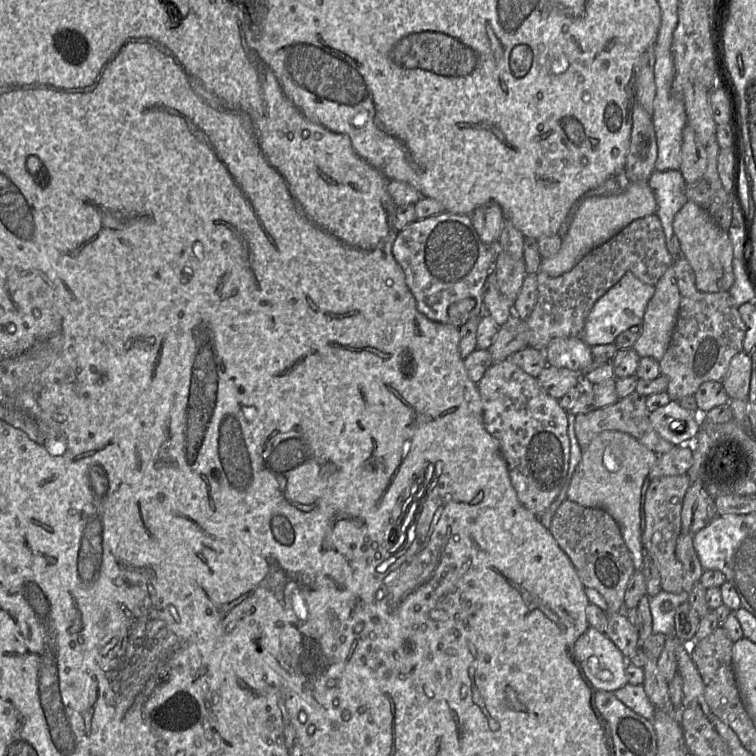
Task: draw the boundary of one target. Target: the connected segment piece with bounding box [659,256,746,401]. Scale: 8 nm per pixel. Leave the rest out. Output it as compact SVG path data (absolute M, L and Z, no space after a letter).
M676 257L674 270L680 293L680 309L670 345L660 362L660 374L668 379L670 400L694 395L708 381L722 381L731 359L742 351L746 326L729 291L709 293L696 287L695 273L685 257Z

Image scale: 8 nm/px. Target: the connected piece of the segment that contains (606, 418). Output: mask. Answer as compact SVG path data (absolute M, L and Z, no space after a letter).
M633 391L614 404L595 409L587 414L576 415L574 429L581 450L584 451L598 434L606 430L617 430L627 433L657 455L662 455L672 450L674 445L663 439L650 423L649 415L651 412L647 409L646 398Z

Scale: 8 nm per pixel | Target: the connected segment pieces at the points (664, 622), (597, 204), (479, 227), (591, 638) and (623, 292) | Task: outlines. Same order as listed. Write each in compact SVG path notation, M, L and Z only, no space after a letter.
M661 590L657 595L649 599L652 616L653 633L664 635L675 634L675 614L677 608L688 601L688 592L669 593Z
M647 181L630 182L626 189L614 195L593 195L591 191L581 197L574 206L572 210L572 221L566 235L562 238L560 250L551 258L541 259L539 268L541 272L552 277L557 277L570 271L586 254L609 241L634 220L656 214L656 198Z
M489 202L477 207L471 214L473 226L487 245L497 245L504 223L504 214L497 202Z
M589 628L577 639L574 646L575 657L584 674L596 690L614 692L627 684L625 668L628 659L618 647L605 635L596 629Z
M633 273L624 276L600 297L591 309L582 332L582 340L590 347L614 343L615 339L633 326L642 325L648 302L655 294L655 286L639 280Z

